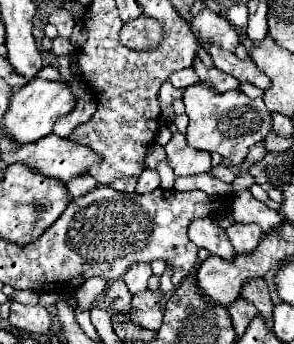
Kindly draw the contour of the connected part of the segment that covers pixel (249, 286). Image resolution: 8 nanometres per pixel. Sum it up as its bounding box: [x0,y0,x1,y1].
[241,278,273,328]

